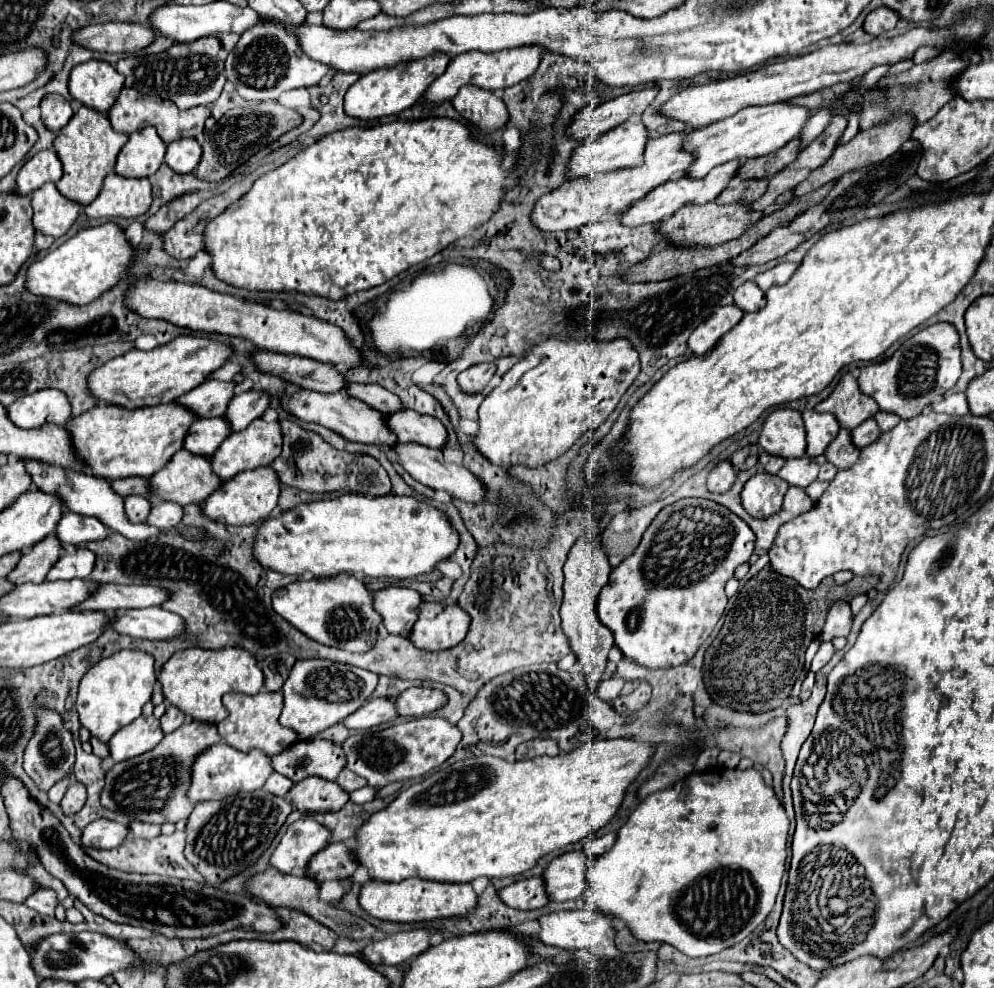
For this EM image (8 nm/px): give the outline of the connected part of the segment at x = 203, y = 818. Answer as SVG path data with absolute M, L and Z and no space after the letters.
M263 790L235 794L219 802L199 802L187 818L185 856L201 870L207 884L219 886L261 858L291 810L293 806L285 798L277 798Z

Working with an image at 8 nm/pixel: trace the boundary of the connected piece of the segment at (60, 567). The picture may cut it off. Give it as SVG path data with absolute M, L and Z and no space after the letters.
M77 548L77 552L65 554L47 574L47 580L69 580L69 578L89 578L95 568L97 556L87 548Z

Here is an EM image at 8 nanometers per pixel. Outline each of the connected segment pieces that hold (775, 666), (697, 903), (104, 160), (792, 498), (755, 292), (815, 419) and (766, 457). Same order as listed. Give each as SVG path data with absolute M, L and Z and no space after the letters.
M771 566L763 568L737 592L723 628L705 652L703 672L711 700L743 712L765 712L781 706L789 698L805 664L807 646L823 630L829 606L835 600L851 600L857 594L869 592L877 582L877 576L855 576L851 582L839 586L833 578L825 578L815 590L807 590L793 578L777 574Z
M757 768L751 770L709 770L709 772L699 772L699 774L689 774L687 778L683 778L681 782L677 782L673 788L667 788L663 792L655 792L649 794L629 816L629 820L621 826L621 830L617 832L617 842L615 846L601 854L587 870L587 882L589 888L585 892L585 902L589 906L597 906L597 910L585 908L585 910L573 910L573 912L553 912L543 916L541 922L541 932L539 932L539 940L543 944L549 946L557 946L557 948L565 948L565 950L579 950L579 948L591 948L597 946L603 938L605 932L611 928L613 918L621 918L627 922L627 926L631 928L631 932L643 940L643 942L667 942L671 946L675 946L677 950L681 950L683 954L689 954L693 958L699 956L709 956L709 954L717 954L737 942L741 942L743 938L747 938L765 918L767 914L773 910L775 906L775 896L779 892L779 882L785 870L785 858L787 858L787 832L789 832L789 818L785 814L783 804L777 800L775 792L771 786L767 786L759 774Z
M81 106L73 114L69 124L57 132L57 138L53 142L55 152L57 152L59 160L63 162L63 176L57 182L57 190L65 198L69 198L81 206L91 204L97 198L97 194L101 192L105 176L109 172L113 172L117 154L119 154L121 146L127 142L127 138L129 138L127 134L113 130L107 114L97 114L97 110L89 110L89 108Z
M789 488L785 494L785 502L783 502L783 510L789 512L793 518L797 518L799 514L807 512L813 508L813 500L805 494L803 488Z
M745 282L735 290L735 304L743 312L757 312L765 306L765 292L755 282Z
M815 410L803 412L805 430L807 430L807 456L819 456L825 452L825 446L837 436L839 424L833 414L821 414Z
M761 452L761 454L759 454L759 464L761 464L761 468L763 468L765 472L769 472L769 474L777 474L777 472L783 468L785 458L777 458L777 456L773 456L773 454Z

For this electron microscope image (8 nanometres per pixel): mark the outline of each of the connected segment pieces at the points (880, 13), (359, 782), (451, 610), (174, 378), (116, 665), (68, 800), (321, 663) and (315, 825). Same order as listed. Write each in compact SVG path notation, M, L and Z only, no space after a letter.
M879 6L879 8L875 8L873 12L867 14L863 28L865 28L865 32L871 34L871 36L881 36L883 32L893 30L897 22L899 22L899 14L897 14L897 12L893 12L891 8Z
M343 768L343 770L341 770L341 774L339 774L339 778L337 778L337 784L339 784L345 792L351 792L351 790L363 788L363 786L365 786L365 780L363 780L363 778L359 778L357 774L353 774L351 770Z
M423 600L419 606L419 620L409 638L421 650L445 650L457 646L457 642L465 638L469 622L469 614L459 604L443 606Z
M181 334L153 350L131 350L99 366L89 376L89 388L97 400L107 404L121 404L125 408L169 404L175 402L181 394L203 384L209 374L213 374L231 358L231 354L233 346L227 342Z
M119 650L109 658L97 662L81 680L77 694L77 712L79 720L85 728L89 728L91 736L97 736L101 742L109 742L109 738L121 728L141 716L141 708L151 700L155 670L153 656L143 650Z
M75 782L73 786L69 786L69 790L65 792L63 800L61 800L61 808L67 816L73 816L77 810L81 810L81 806L87 800L87 792L85 786L81 782Z
M297 660L287 682L283 684L285 706L279 724L297 732L299 740L311 740L319 732L335 726L363 706L377 686L377 674L331 660Z
M315 820L293 822L271 856L271 866L283 874L303 876L309 860L331 844L331 830Z

